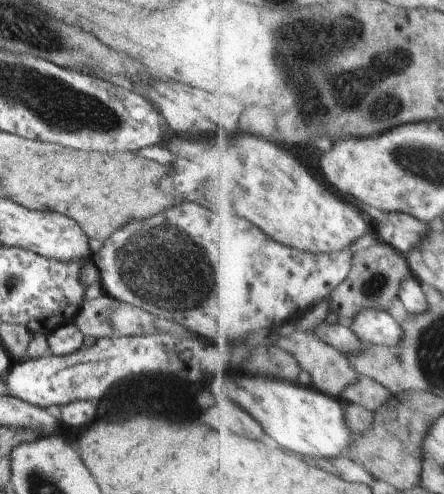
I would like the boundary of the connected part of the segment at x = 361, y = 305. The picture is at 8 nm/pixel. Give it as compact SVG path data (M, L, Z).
M376 234L368 236L367 240L361 242L357 251L353 252L353 270L349 278L338 288L333 290L330 302L325 308L337 312L339 322L353 323L357 314L361 314L367 308L387 310L393 300L399 297L399 290L403 280L415 276L406 257L392 244L387 244Z

